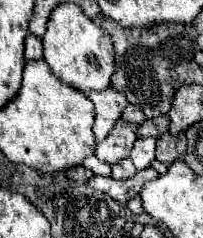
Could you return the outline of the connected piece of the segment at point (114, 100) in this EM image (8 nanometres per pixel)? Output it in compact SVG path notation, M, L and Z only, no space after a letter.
M113 87L105 91L89 91L87 97L93 101L95 107L95 125L93 125L95 137L97 141L103 141L117 123L117 119L121 117L121 113L125 111L127 99L123 93L115 91Z

